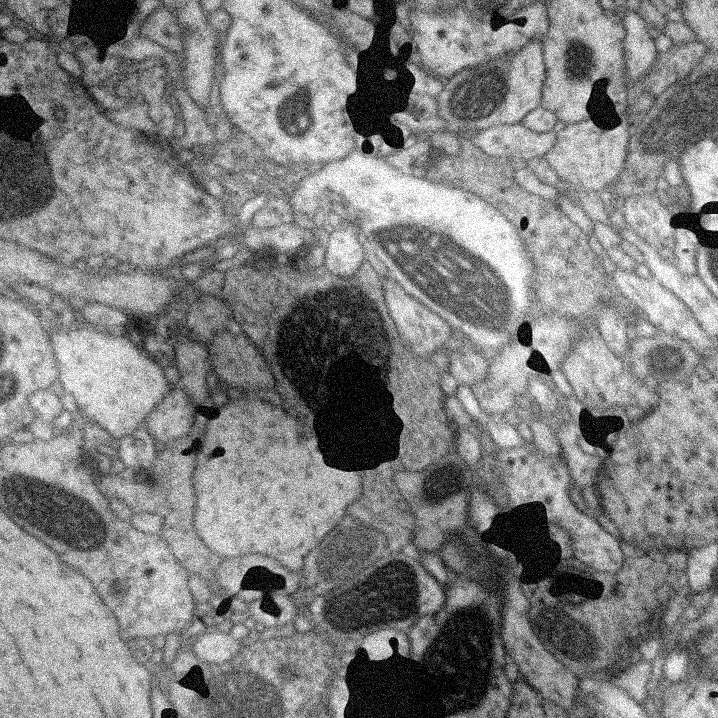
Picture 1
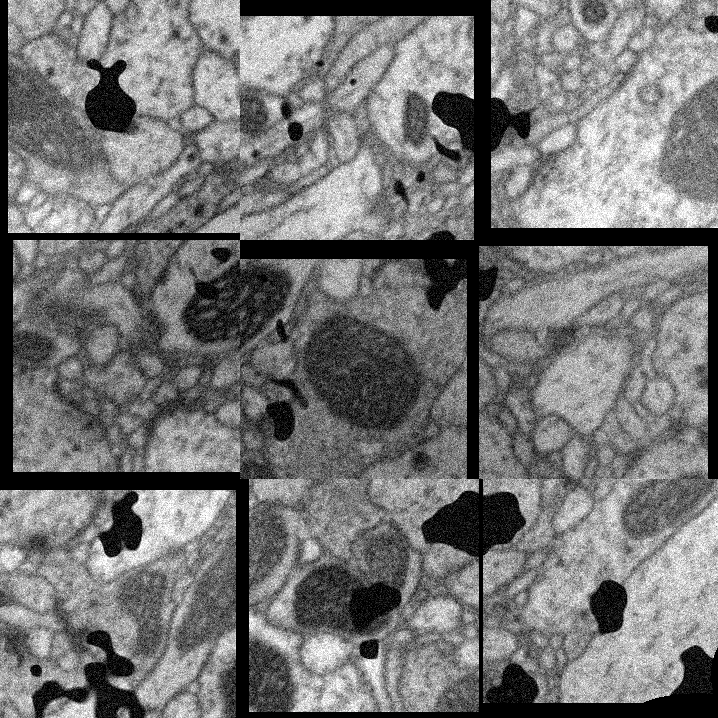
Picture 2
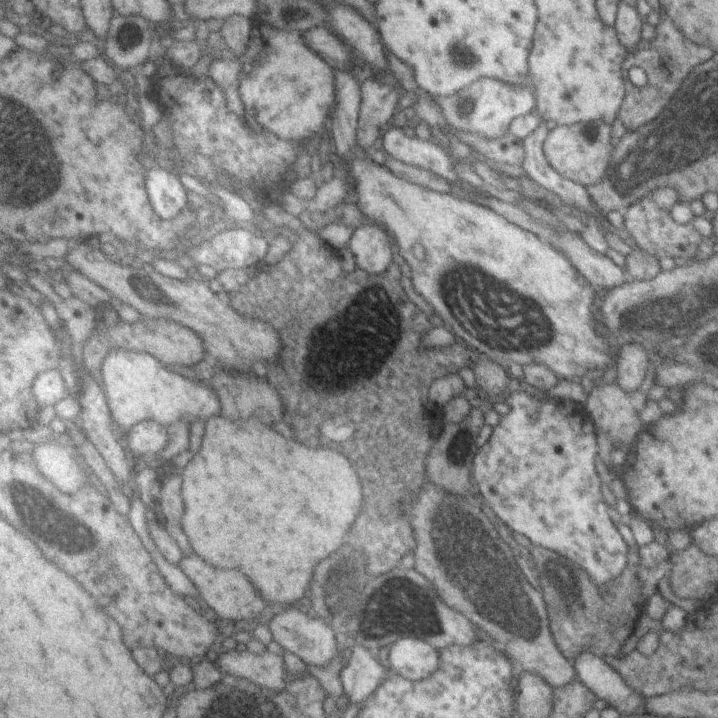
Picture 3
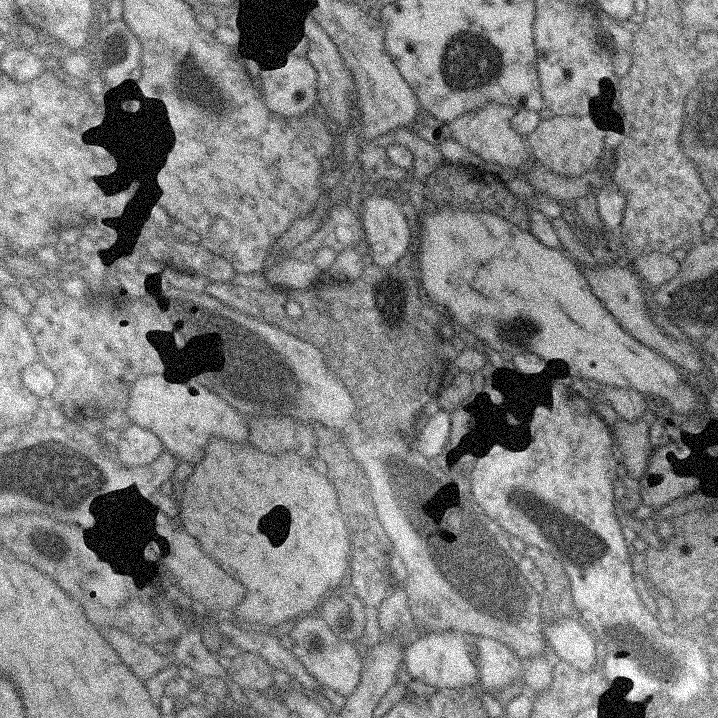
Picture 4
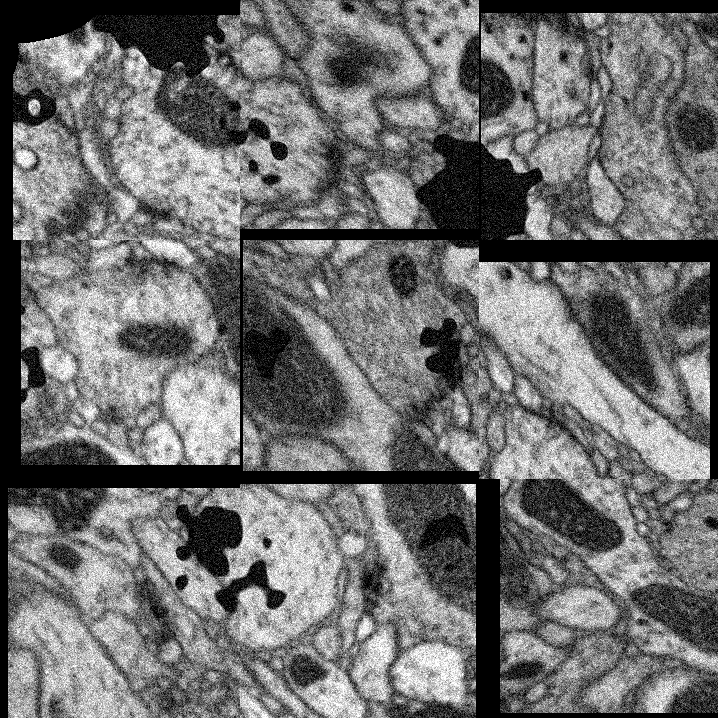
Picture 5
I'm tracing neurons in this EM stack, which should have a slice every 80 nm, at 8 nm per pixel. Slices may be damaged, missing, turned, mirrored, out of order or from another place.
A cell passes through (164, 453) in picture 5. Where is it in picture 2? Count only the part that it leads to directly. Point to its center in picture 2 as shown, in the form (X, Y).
(549, 433)

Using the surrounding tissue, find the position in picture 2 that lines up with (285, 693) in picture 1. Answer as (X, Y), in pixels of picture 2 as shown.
(432, 695)

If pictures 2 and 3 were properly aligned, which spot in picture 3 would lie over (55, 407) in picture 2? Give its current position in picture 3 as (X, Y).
(675, 414)

